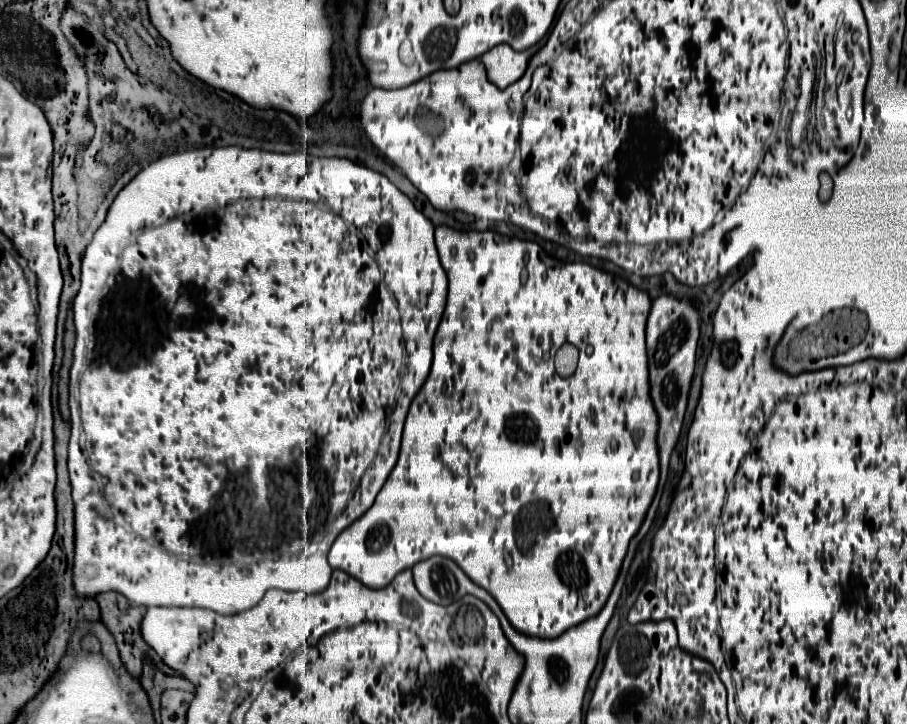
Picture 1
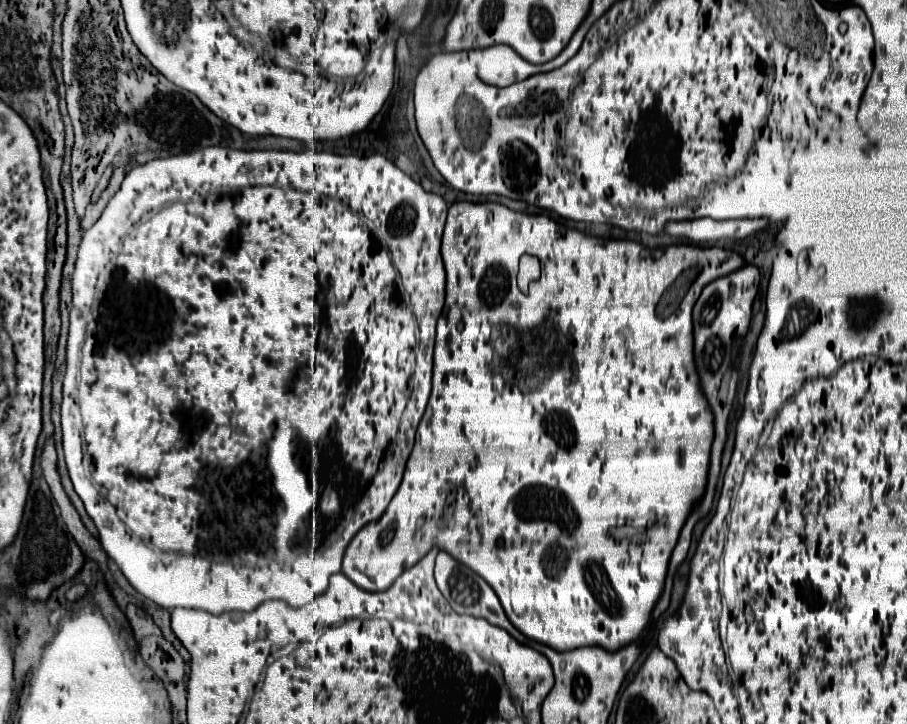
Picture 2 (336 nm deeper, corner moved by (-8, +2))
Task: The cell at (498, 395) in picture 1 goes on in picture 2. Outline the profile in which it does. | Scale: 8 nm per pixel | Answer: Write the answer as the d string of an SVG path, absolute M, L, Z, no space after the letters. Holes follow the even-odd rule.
M457 202L449 208L449 216L447 216L447 224L445 224L445 234L443 234L443 246L441 246L441 254L443 254L443 262L445 262L445 270L447 270L447 302L445 302L445 308L439 316L436 326L436 337L435 337L435 350L445 350L445 346L449 346L449 330L453 330L453 326L461 326L461 322L469 322L469 318L477 318L477 322L489 322L489 330L495 326L499 330L501 324L505 326L513 326L513 324L527 324L527 322L535 322L535 318L549 318L549 314L553 314L553 322L555 318L559 318L559 322L563 320L565 328L569 330L569 344L573 346L573 358L575 358L575 372L569 370L569 366L565 364L565 370L553 370L553 374L549 374L549 378L545 378L545 386L541 386L541 390L533 390L533 426L529 426L529 430L525 430L525 438L521 438L521 442L517 442L517 446L513 446L513 458L509 458L509 478L505 478L505 486L501 486L501 482L485 482L485 486L481 486L481 490L473 490L473 486L465 486L465 474L461 474L461 470L457 470L457 462L453 462L453 450L457 450L457 446L461 446L461 442L465 442L465 438L469 438L469 418L473 418L473 414L469 414L469 406L473 406L473 398L481 398L481 394L493 394L493 390L497 390L497 382L501 382L501 358L497 354L497 358L489 358L489 366L485 366L485 370L473 370L473 374L453 374L453 370L437 370L437 374L432 376L432 391L431 398L429 398L429 404L427 404L427 410L423 414L423 418L417 428L417 440L415 440L415 446L413 446L413 452L407 460L407 468L405 468L405 476L403 476L403 482L397 490L397 494L393 496L393 502L389 504L389 510L385 510L385 514L381 516L381 522L375 522L373 526L365 526L365 530L361 530L361 534L357 534L357 538L353 538L353 542L349 542L347 550L345 550L345 558L343 558L343 574L355 582L359 588L365 588L369 592L381 592L381 590L387 590L397 576L401 576L407 568L411 568L417 560L421 560L431 548L439 548L439 550L445 550L447 554L451 554L455 560L459 560L461 564L465 564L467 568L471 568L473 572L477 572L497 594L499 594L499 600L505 608L505 614L507 618L511 620L511 624L521 630L527 638L535 640L535 642L541 642L541 644L547 644L549 648L555 648L559 652L565 652L565 650L573 650L573 648L579 648L579 646L601 646L605 650L619 650L621 646L633 642L639 638L639 634L643 632L643 628L647 626L649 622L649 616L651 616L651 610L657 602L657 598L661 596L661 590L663 590L663 582L665 582L665 572L667 572L667 562L669 562L669 556L677 544L677 538L679 538L679 530L681 526L685 524L685 518L687 514L691 512L691 506L703 496L703 490L705 490L705 474L707 474L707 468L709 468L709 446L713 442L713 416L709 414L709 406L705 406L705 398L701 398L701 390L697 390L697 372L693 370L693 324L691 324L691 308L693 308L693 302L699 298L701 290L705 284L709 284L711 280L719 278L719 276L725 276L725 274L731 274L733 270L741 268L743 266L743 258L735 252L729 252L729 250L721 250L721 248L699 248L699 246L669 246L661 258L653 258L649 252L643 252L643 246L637 244L637 242L629 242L629 240L601 240L601 238L593 238L593 236L585 236L577 230L559 230L556 222L553 222L551 218L547 216L527 216L527 214L521 214L521 212L513 212L501 204L471 204L471 202ZM521 254L531 254L531 256L537 256L541 258L541 280L539 282L533 282L533 292L529 294L523 294L519 288L517 288L517 264L519 264L519 256ZM455 492L455 500L451 504L447 504L447 496ZM469 506L473 506L473 526L469 526Z

